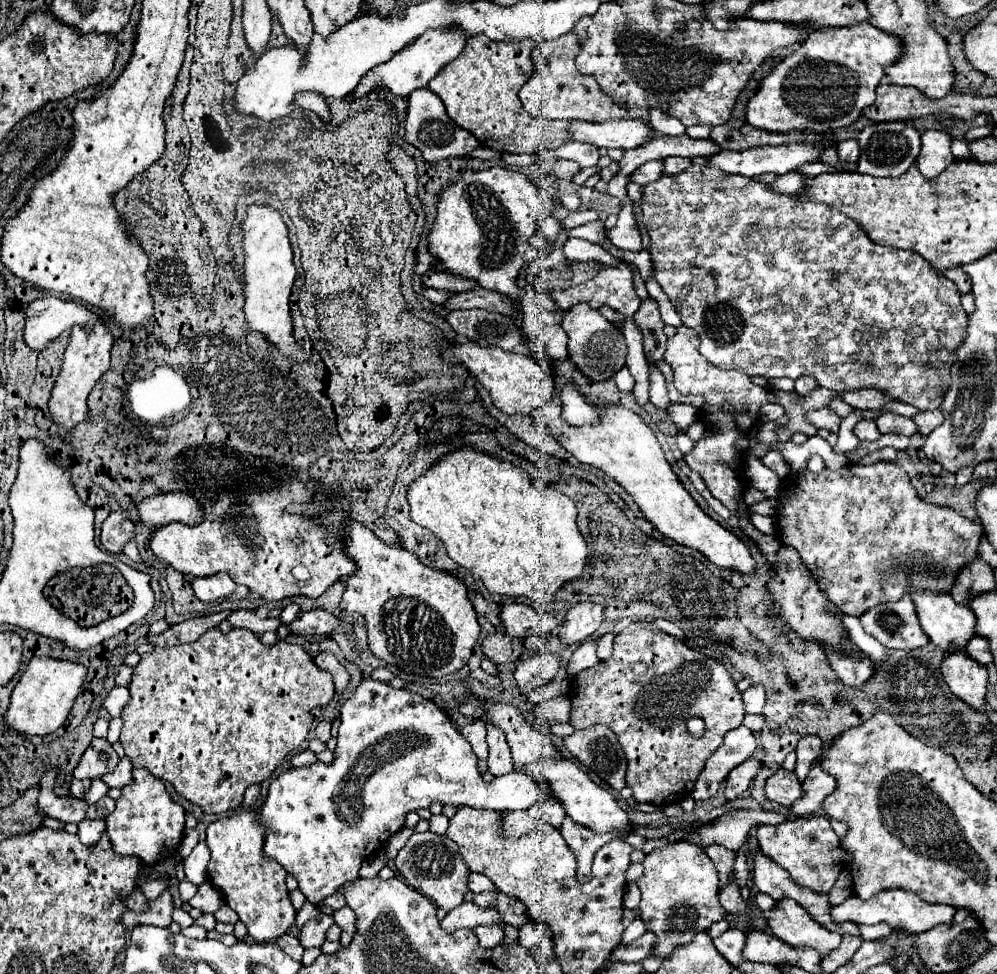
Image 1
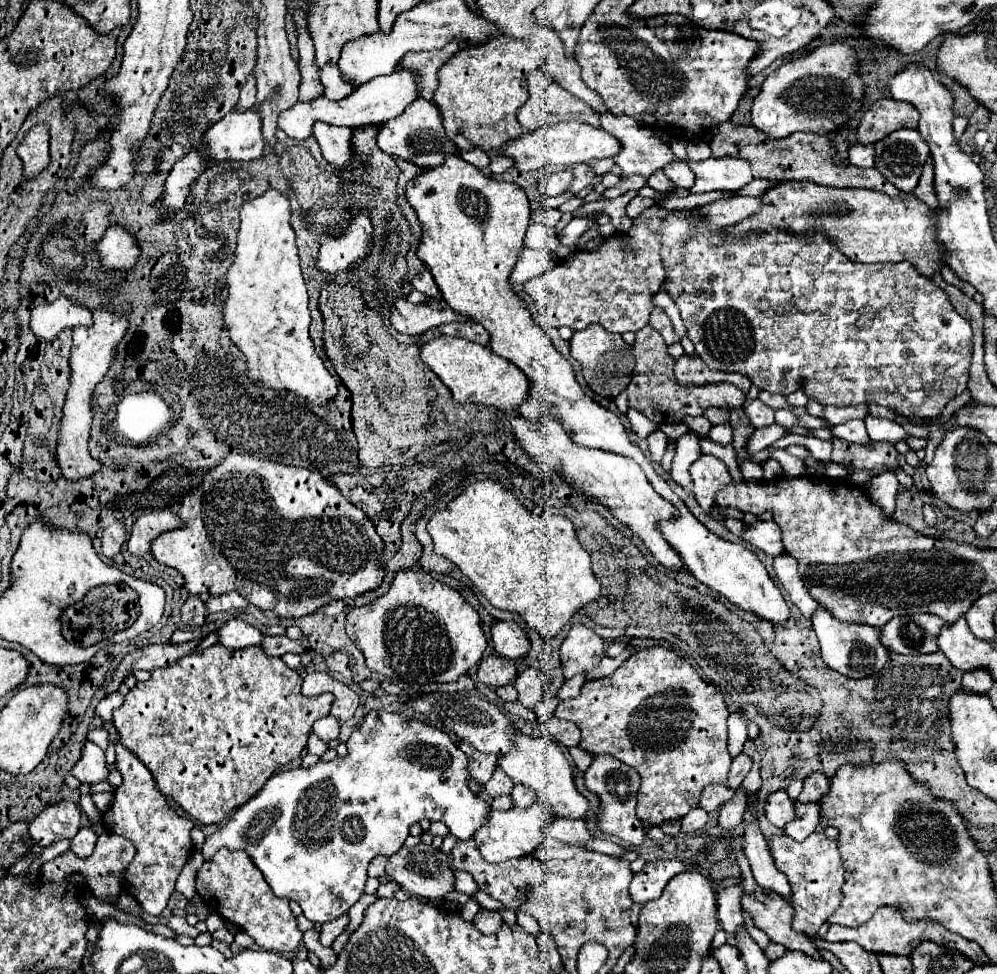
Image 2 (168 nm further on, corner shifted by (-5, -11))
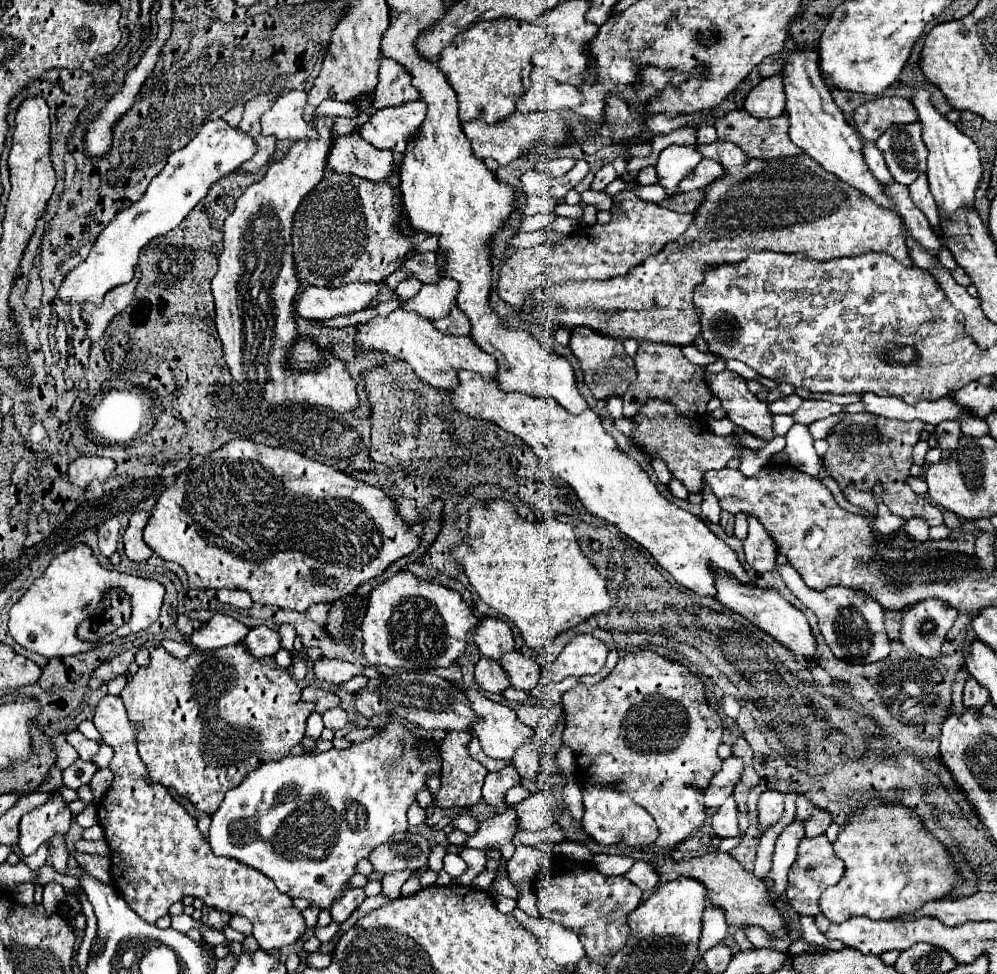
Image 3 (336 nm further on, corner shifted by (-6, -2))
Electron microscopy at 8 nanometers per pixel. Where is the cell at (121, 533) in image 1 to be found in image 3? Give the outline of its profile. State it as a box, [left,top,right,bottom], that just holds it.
[99,518,119,558]

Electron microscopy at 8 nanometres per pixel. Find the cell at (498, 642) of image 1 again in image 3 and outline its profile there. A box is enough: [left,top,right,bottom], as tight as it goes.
[475,658,509,694]

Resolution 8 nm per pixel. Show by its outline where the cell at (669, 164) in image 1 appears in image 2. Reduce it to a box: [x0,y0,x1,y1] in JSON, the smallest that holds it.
[648,171,676,191]

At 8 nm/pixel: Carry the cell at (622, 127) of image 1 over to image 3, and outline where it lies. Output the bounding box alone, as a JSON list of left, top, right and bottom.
[461,110,575,166]

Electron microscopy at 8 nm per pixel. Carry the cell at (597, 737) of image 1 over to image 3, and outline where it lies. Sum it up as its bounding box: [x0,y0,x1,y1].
[581,786,657,846]

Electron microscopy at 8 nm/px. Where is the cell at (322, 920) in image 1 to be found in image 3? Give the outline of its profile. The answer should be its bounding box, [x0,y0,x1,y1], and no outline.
[331,888,365,924]

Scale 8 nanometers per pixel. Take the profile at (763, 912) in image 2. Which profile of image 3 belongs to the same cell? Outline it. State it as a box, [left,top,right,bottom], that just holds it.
[653,852,787,934]

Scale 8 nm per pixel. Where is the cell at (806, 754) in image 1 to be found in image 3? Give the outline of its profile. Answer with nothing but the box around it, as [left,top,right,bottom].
[795,794,831,838]

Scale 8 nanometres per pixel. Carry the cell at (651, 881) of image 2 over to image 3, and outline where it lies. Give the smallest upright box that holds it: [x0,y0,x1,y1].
[625,860,659,890]

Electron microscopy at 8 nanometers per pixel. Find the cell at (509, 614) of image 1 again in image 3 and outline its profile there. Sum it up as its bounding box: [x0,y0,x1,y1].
[473,618,513,660]

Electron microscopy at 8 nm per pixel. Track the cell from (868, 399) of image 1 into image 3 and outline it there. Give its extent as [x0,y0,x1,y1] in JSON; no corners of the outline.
[793,400,843,426]

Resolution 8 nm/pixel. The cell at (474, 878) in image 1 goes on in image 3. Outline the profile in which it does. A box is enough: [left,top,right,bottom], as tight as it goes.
[443,854,467,878]

